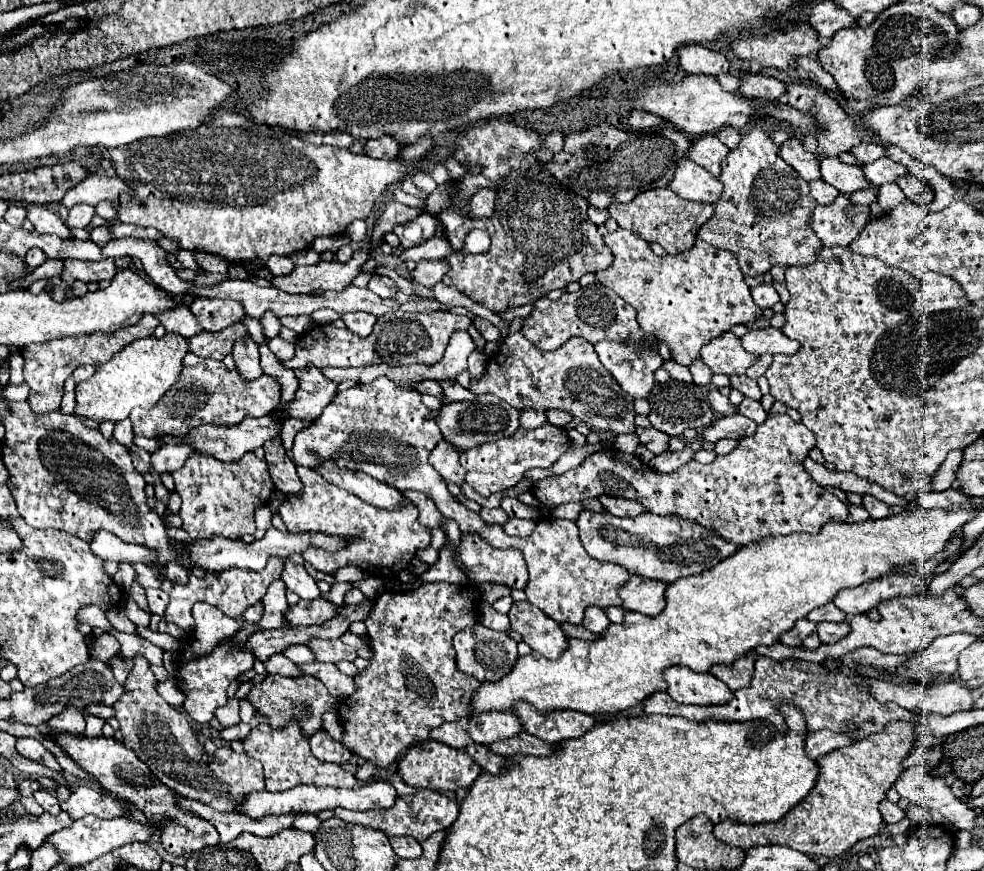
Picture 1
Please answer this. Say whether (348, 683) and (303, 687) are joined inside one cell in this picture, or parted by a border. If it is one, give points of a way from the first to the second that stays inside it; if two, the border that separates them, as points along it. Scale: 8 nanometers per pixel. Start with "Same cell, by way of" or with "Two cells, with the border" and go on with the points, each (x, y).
Two cells, with the border (305, 675), (312, 675), (318, 678), (318, 680), (320, 680), (320, 682), (322, 682), (322, 684), (326, 686), (328, 692), (335, 699), (340, 700)

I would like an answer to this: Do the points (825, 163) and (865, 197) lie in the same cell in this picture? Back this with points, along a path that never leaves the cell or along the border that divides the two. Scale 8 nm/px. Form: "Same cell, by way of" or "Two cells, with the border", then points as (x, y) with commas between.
Two cells, with the border (848, 195), (850, 195), (852, 192), (855, 192), (856, 190), (863, 190), (864, 188), (873, 187)

